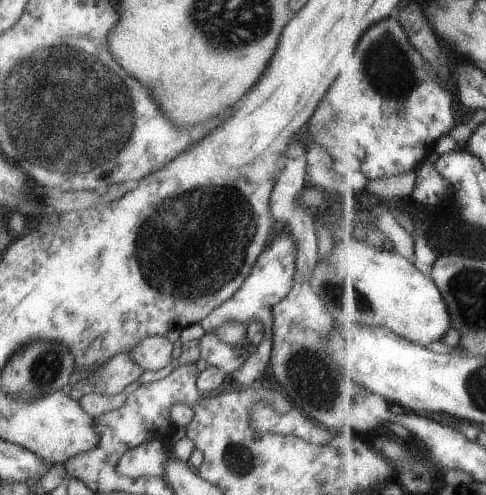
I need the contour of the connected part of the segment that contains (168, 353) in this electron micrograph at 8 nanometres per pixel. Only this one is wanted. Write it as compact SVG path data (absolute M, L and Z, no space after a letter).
M151 335L142 338L130 352L128 356L140 370L144 372L150 370L160 370L172 362L173 343L164 335Z

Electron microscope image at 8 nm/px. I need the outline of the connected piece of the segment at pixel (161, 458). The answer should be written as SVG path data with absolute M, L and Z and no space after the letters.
M152 440L143 442L136 448L127 449L118 460L116 470L120 476L126 478L142 478L142 476L164 478L168 447L165 441Z

